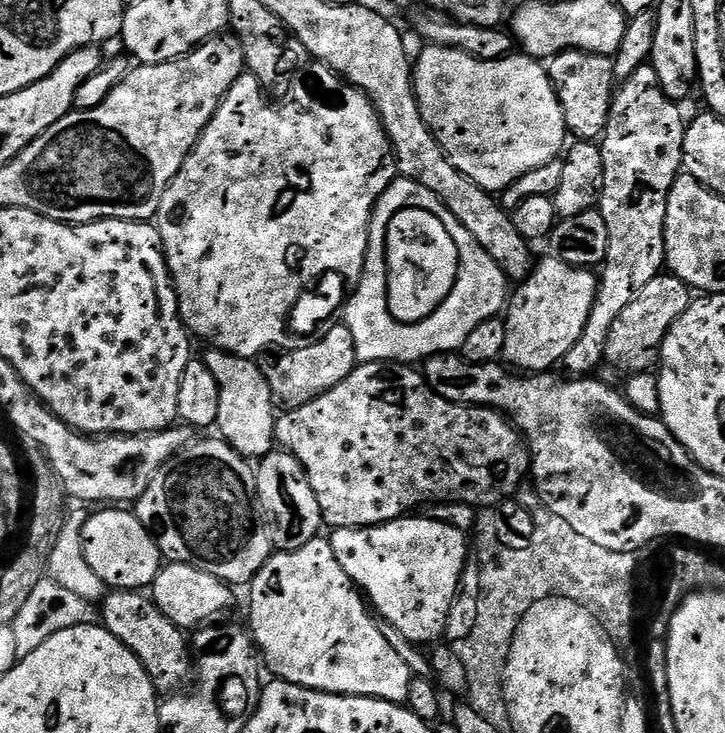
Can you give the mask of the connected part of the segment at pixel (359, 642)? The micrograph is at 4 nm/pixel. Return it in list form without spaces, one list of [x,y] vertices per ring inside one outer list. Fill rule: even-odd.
[[[317,538],[306,542],[306,546],[302,546],[298,550],[290,550],[289,552],[273,551],[271,558],[262,566],[262,570],[258,570],[256,577],[250,581],[251,588],[252,593],[248,596],[248,620],[246,619],[246,624],[251,631],[259,655],[262,657],[263,667],[267,671],[269,668],[273,672],[271,675],[275,679],[285,680],[294,686],[309,688],[315,692],[329,692],[335,696],[365,696],[366,698],[385,700],[391,704],[399,705],[403,705],[407,701],[410,694],[410,682],[414,678],[410,666],[406,666],[406,662],[402,662],[400,655],[395,652],[394,646],[390,646],[390,642],[386,642],[386,638],[382,638],[382,630],[379,623],[374,619],[365,597],[361,595],[356,585],[352,583],[352,580],[346,574],[346,570],[342,570],[342,565],[338,563],[338,558],[334,558],[331,539]]]

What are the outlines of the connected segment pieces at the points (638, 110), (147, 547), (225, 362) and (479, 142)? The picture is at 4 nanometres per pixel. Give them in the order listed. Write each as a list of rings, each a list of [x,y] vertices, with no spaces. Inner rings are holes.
[[[645,63],[628,79],[624,80],[612,97],[612,110],[608,125],[599,141],[602,150],[602,166],[604,167],[604,189],[600,195],[598,211],[606,218],[606,231],[610,234],[610,246],[606,246],[606,258],[602,265],[602,275],[598,280],[596,301],[587,319],[586,330],[582,338],[570,346],[570,354],[563,358],[563,367],[568,367],[573,377],[584,378],[595,370],[599,364],[605,363],[604,351],[606,340],[610,338],[610,328],[614,326],[622,310],[646,290],[649,282],[665,271],[664,231],[666,230],[666,202],[670,198],[670,190],[677,176],[684,167],[684,129],[685,122],[679,113],[680,104],[671,100],[662,90],[662,82],[658,82],[658,74],[651,63]]]
[[[108,506],[89,515],[80,533],[82,550],[90,570],[102,578],[102,582],[112,590],[148,590],[154,578],[158,578],[162,567],[162,557],[156,539],[142,526],[135,511],[120,506]]]
[[[208,350],[208,353],[203,353],[202,359],[210,374],[214,374],[220,391],[215,423],[215,427],[220,428],[219,439],[225,440],[238,455],[249,462],[263,460],[273,452],[276,444],[278,405],[259,363],[247,356],[235,356],[219,350]]]
[[[432,44],[424,46],[417,60],[415,57],[412,85],[422,118],[438,138],[444,153],[462,174],[478,182],[478,186],[488,192],[503,192],[518,182],[522,174],[538,170],[538,166],[546,166],[546,162],[557,159],[565,151],[564,139],[569,139],[570,133],[560,99],[548,77],[547,67],[531,56],[509,54],[498,60],[480,60],[457,48]]]

